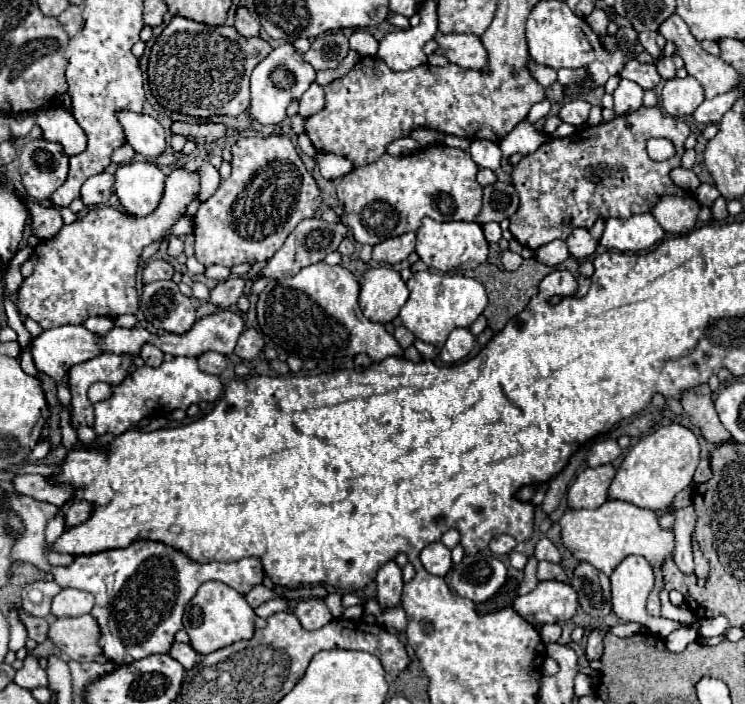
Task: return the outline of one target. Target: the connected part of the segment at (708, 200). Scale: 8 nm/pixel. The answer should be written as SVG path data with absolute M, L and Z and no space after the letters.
M701 184L697 190L695 190L695 198L701 206L711 206L717 198L719 198L719 190L711 184Z

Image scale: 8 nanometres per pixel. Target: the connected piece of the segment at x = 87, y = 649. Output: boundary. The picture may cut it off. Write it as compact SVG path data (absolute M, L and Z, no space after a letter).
M93 616L57 618L49 628L49 638L55 646L77 662L95 662L101 656L101 630Z

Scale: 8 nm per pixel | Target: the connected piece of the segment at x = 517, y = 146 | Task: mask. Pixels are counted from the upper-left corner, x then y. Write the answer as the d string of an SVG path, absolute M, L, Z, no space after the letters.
M527 120L519 122L503 140L501 140L501 152L505 158L509 158L515 152L521 154L533 154L541 144L545 144L549 140L547 134L539 132L533 128L533 124L529 124Z

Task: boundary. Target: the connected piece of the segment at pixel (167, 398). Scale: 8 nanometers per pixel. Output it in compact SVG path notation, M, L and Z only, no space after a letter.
M175 356L171 362L163 362L159 368L141 366L137 368L129 378L125 378L119 386L113 386L113 396L109 400L95 404L95 432L99 436L103 434L123 434L135 424L139 424L141 418L149 416L161 416L171 410L187 410L191 404L199 402L215 402L223 392L223 384L219 376L205 374L197 368L195 358Z

